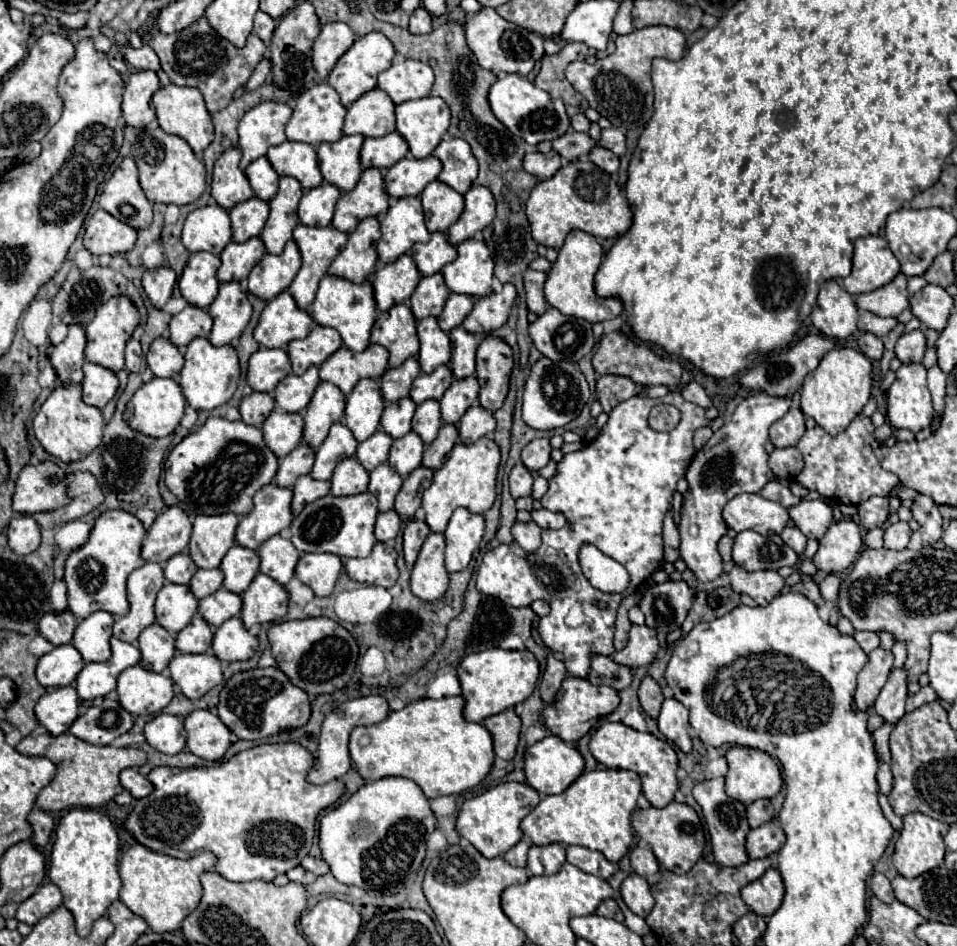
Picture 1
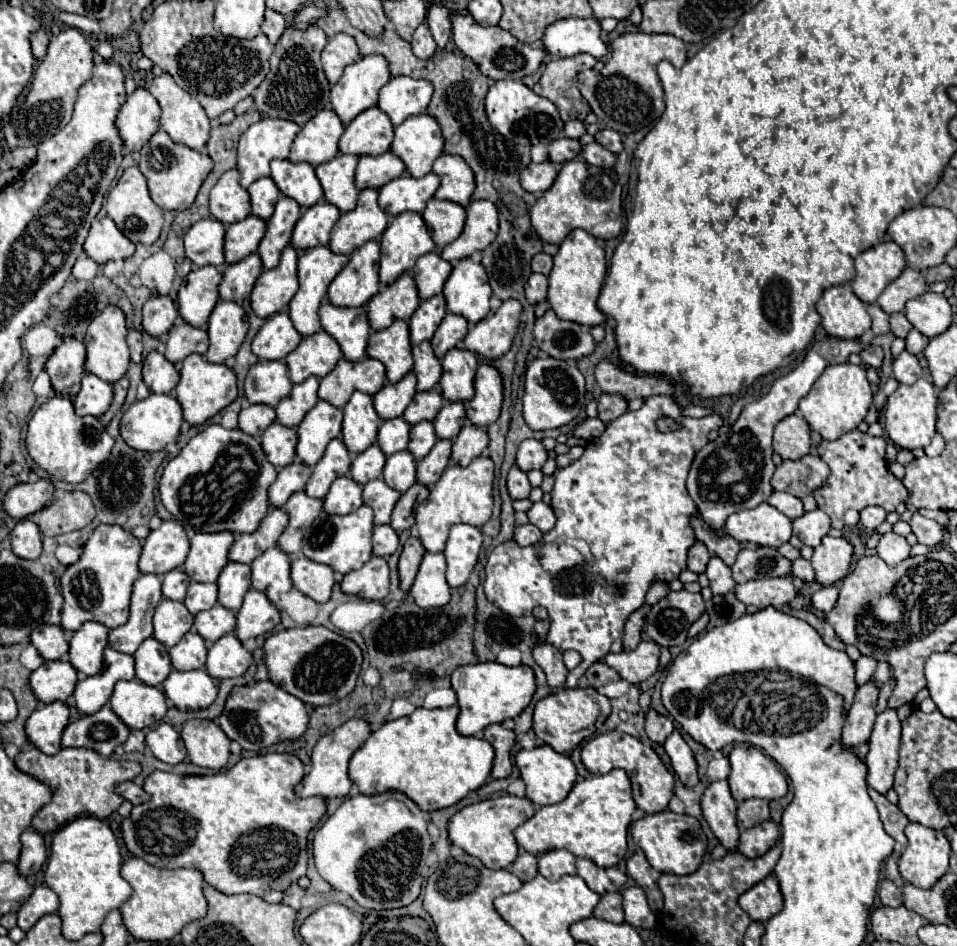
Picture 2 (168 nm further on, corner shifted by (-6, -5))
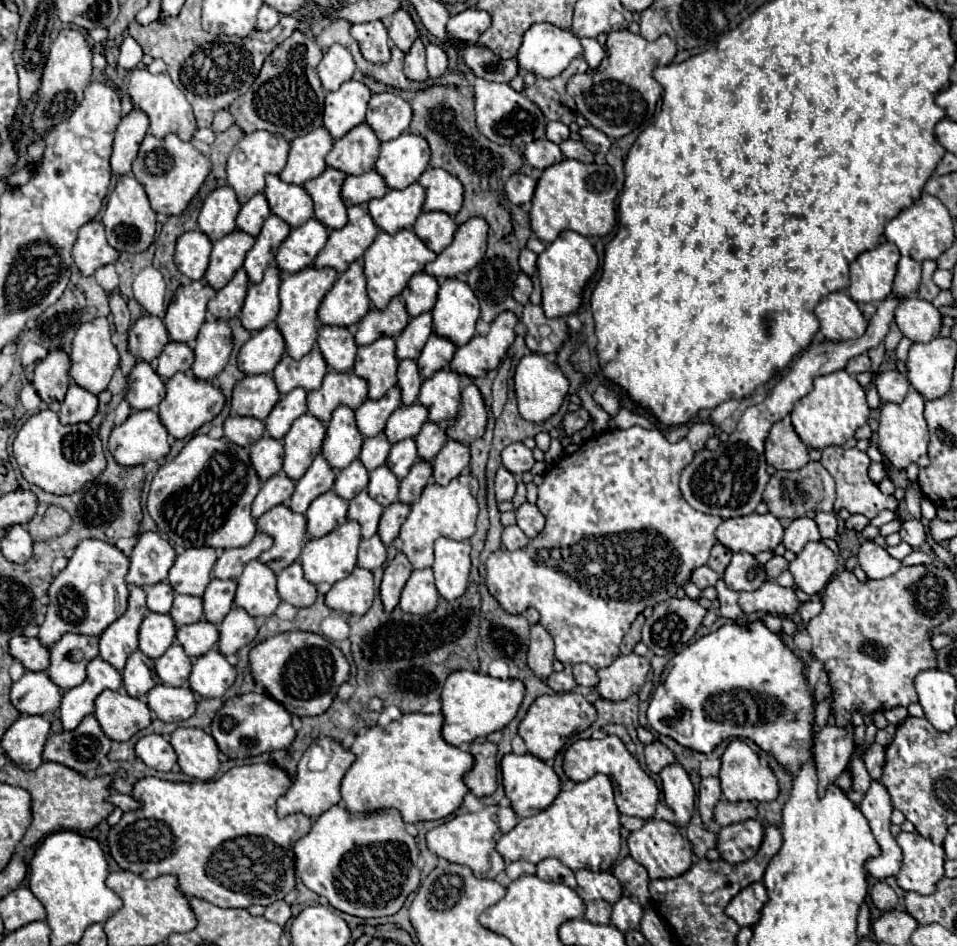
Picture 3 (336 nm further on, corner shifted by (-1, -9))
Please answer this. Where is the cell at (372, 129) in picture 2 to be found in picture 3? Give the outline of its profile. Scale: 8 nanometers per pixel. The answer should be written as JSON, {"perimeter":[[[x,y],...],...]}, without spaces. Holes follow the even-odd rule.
{"perimeter":[[[360,124],[334,142],[334,148],[326,156],[326,164],[348,176],[358,176],[374,168],[378,150],[380,140],[376,134],[366,124]]]}

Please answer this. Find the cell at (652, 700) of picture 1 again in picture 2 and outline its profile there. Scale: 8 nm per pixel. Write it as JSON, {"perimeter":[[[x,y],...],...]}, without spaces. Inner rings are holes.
{"perimeter":[[[649,708],[647,716],[645,716],[645,732],[653,742],[663,744],[665,738],[671,734],[673,730],[673,720],[669,716],[663,716],[659,712],[655,712],[653,708]]]}

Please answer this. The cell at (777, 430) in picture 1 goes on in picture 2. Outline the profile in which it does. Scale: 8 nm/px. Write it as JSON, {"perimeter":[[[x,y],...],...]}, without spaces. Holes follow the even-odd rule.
{"perimeter":[[[791,414],[783,418],[775,426],[773,434],[773,450],[785,460],[797,460],[811,450],[811,438],[809,438],[809,424],[799,416]]]}

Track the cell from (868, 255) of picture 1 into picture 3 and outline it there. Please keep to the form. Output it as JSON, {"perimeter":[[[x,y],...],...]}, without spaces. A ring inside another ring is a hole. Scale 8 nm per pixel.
{"perimeter":[[[884,242],[874,250],[862,252],[850,264],[850,288],[848,294],[858,304],[880,302],[892,292],[896,264],[900,252],[892,242]]]}

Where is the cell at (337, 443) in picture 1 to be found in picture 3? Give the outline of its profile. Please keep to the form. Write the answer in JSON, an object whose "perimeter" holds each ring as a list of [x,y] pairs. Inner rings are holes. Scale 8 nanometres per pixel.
{"perimeter":[[[318,454],[316,460],[312,462],[312,466],[306,470],[306,474],[296,482],[296,490],[294,490],[292,498],[290,498],[290,506],[288,508],[292,512],[304,514],[314,498],[318,498],[320,494],[328,492],[334,486],[334,480],[336,480],[334,470]]]}

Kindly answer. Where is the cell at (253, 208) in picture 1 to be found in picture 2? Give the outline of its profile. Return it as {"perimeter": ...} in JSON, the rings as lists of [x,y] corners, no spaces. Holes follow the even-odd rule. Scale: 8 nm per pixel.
{"perimeter":[[[249,214],[245,220],[233,222],[225,232],[225,260],[237,262],[247,254],[253,254],[265,234],[267,222],[255,214]]]}

